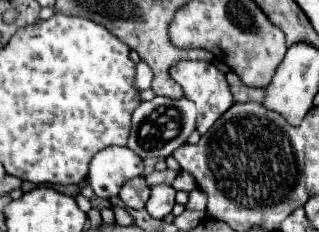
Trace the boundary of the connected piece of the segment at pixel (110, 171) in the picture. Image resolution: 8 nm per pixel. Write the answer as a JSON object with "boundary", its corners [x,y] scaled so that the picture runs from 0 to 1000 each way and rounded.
{"boundary":[[[335,634],[310,651],[273,746],[273,789],[304,849],[361,849],[398,772],[448,746],[448,685],[404,634]]]}

